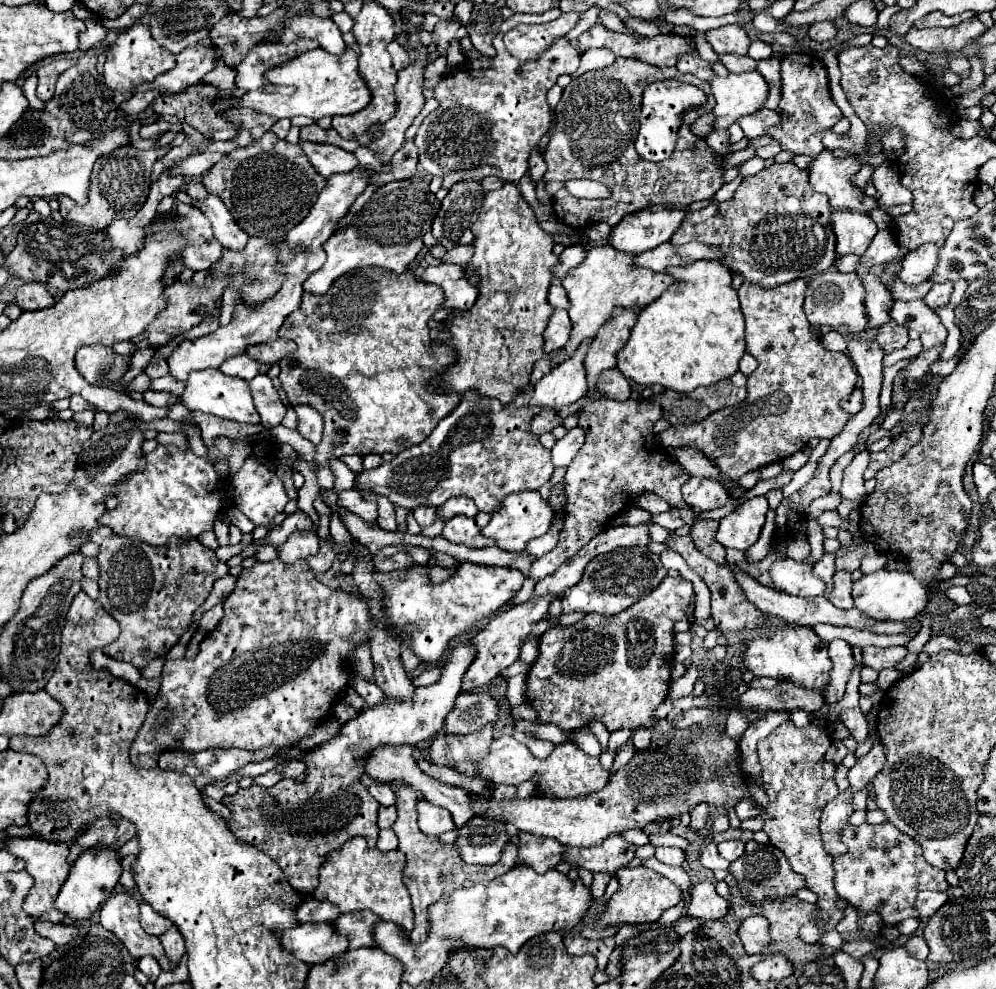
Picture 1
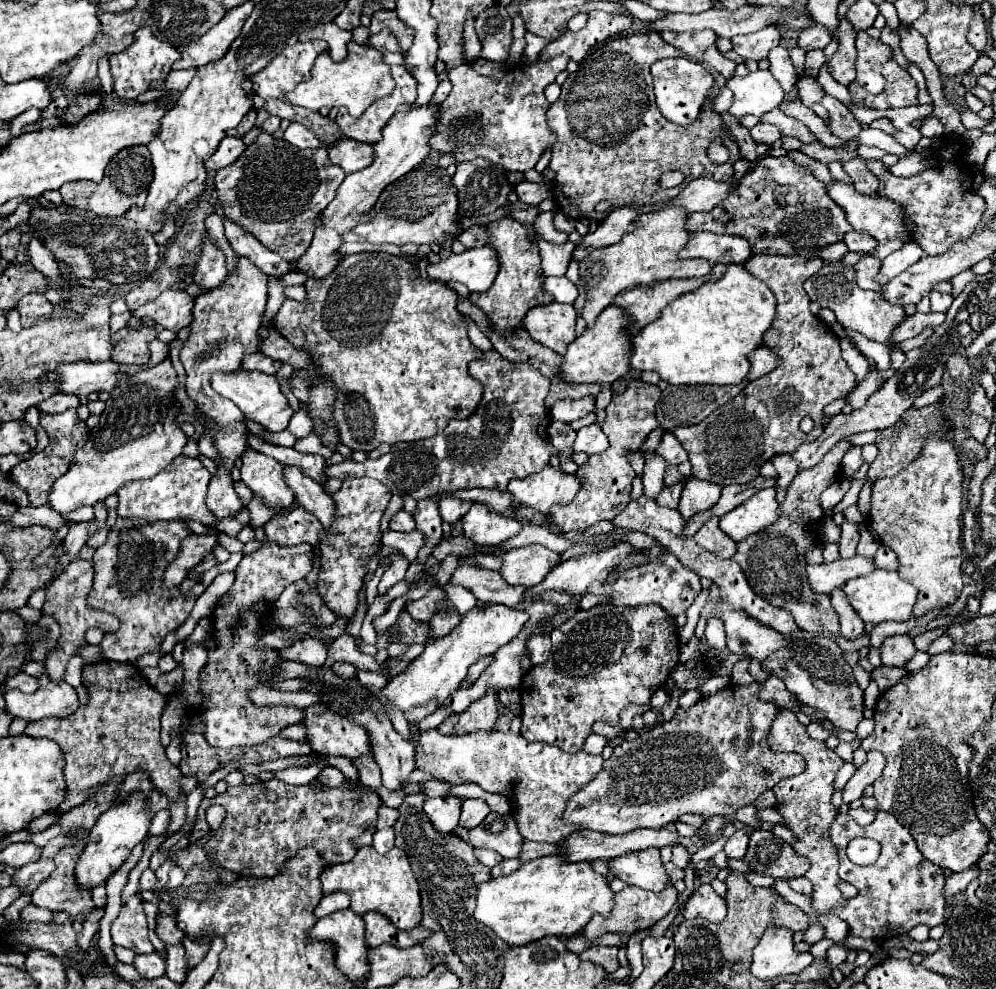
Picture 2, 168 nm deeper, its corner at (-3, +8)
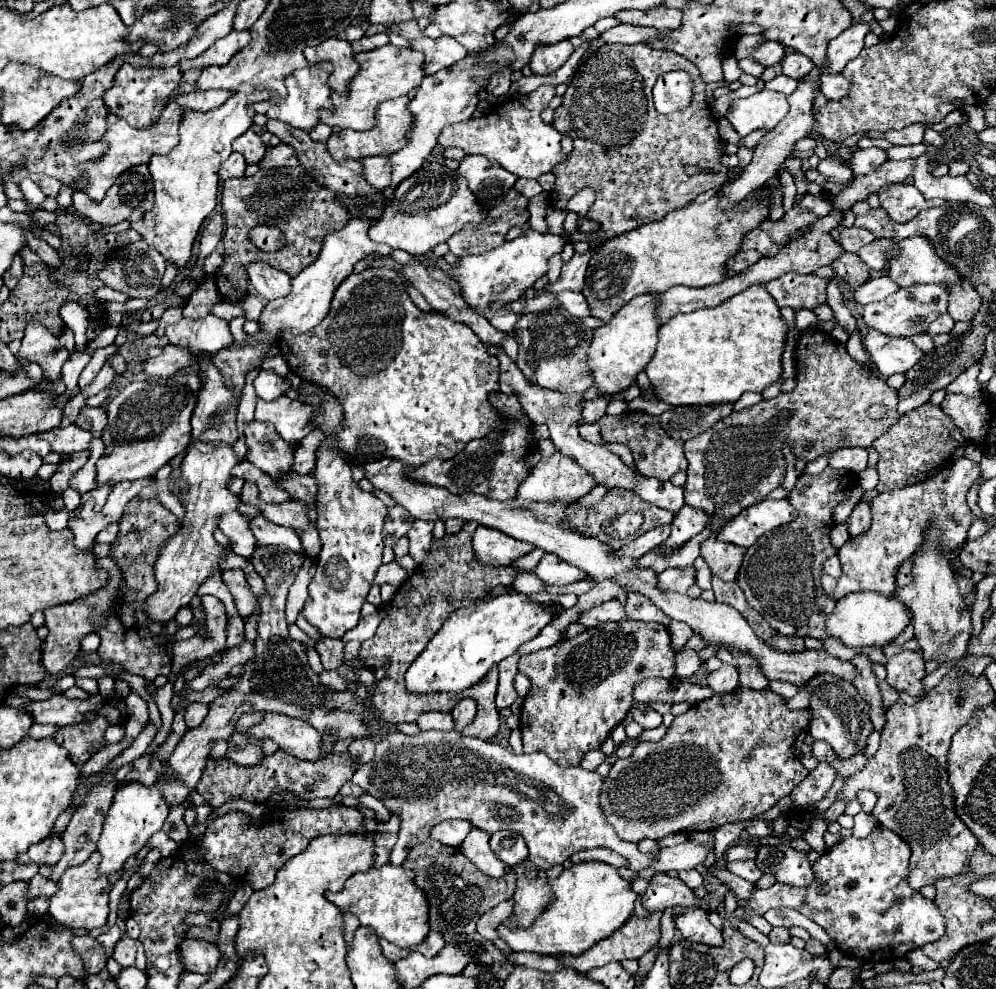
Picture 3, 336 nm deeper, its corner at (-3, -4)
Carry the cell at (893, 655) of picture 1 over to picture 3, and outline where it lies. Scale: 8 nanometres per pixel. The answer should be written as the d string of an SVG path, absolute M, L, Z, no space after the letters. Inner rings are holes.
M903 651L887 661L887 683L893 685L897 691L905 691L917 699L925 697L923 677L925 661L921 651Z

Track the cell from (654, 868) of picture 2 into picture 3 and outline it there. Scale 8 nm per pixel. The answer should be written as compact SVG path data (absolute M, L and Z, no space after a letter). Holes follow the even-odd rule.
M657 873L651 879L651 885L647 887L647 891L641 897L643 907L647 911L665 911L665 909L675 909L675 907L699 907L703 911L709 911L705 899L695 897L695 893L681 883L681 879L669 877L665 873Z

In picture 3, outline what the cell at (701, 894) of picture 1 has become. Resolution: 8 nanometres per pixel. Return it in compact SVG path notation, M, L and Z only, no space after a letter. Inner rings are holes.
M689 909L675 919L675 927L679 929L683 939L691 939L695 943L703 943L709 947L721 947L723 935L717 927L713 927L707 919L705 911Z

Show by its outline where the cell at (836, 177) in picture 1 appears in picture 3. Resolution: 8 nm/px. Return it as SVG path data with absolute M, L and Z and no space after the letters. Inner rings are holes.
M911 237L899 241L901 251L889 261L889 275L899 287L915 283L943 283L947 289L959 285L961 279L943 259L937 257L933 245L925 237Z

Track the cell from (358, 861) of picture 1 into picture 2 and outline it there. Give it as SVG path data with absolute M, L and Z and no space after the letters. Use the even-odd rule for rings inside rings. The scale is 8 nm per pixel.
M361 847L359 853L347 863L331 865L321 873L323 895L343 891L351 897L351 909L357 915L365 911L379 911L387 915L399 929L413 929L421 921L421 899L417 879L409 867L405 851L393 847L389 853L379 855L373 847Z

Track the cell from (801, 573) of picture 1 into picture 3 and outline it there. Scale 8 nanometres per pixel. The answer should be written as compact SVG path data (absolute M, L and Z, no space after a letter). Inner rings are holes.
M961 457L957 463L945 467L943 471L919 485L879 493L871 503L873 523L869 531L859 535L859 539L847 541L847 557L841 557L839 553L843 575L831 597L841 599L855 591L875 591L887 597L895 597L895 575L901 563L911 559L911 555L915 555L915 551L923 547L925 531L927 527L931 527L931 523L935 523L935 527L943 531L943 547L947 547L947 551L957 549L967 539L971 523L977 519L965 503L965 493L977 477L979 465L969 461L967 457Z

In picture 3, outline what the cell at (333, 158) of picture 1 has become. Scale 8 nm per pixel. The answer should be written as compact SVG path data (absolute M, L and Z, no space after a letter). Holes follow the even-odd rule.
M371 157L361 161L365 167L365 179L377 187L391 187L391 163L387 163L387 157Z

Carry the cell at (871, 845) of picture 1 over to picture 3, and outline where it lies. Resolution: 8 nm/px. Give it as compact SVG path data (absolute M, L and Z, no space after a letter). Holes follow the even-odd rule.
M877 827L865 839L857 839L857 837L841 839L835 847L827 849L819 857L819 861L813 865L815 879L809 887L791 887L783 883L775 883L769 889L755 887L751 893L751 899L745 901L745 907L735 909L735 917L741 921L747 921L747 911L755 915L765 915L767 909L789 907L789 909L797 909L805 917L819 923L825 929L825 933L837 943L839 951L849 953L849 957L855 957L861 961L873 961L873 963L907 957L909 951L919 949L925 943L933 943L945 933L945 921L939 909L935 907L935 903L927 901L921 893L913 891L907 883L909 857L911 857L911 851L907 843L903 843L899 835L895 835L891 829L885 829L885 827ZM819 885L823 885L827 891L825 893L819 891Z

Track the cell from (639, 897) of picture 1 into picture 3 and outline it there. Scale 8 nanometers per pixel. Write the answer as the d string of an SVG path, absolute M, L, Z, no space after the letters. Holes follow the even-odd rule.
M651 913L647 919L641 919L641 917L631 917L619 931L615 931L611 937L599 941L595 947L591 947L589 951L585 951L583 955L579 957L571 957L571 955L561 955L559 961L563 963L563 967L571 967L575 969L577 973L587 973L595 967L603 967L611 961L625 961L625 959L639 959L641 955L645 955L651 947L657 945L661 933L659 933L659 919L661 919L661 913Z

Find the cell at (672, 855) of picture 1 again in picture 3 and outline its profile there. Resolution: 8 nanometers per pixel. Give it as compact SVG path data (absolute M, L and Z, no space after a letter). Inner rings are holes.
M691 869L691 871L681 871L681 873L679 873L679 879L681 879L687 887L691 887L691 889L697 889L697 887L703 885L703 877L701 877L701 873L695 871L695 869Z

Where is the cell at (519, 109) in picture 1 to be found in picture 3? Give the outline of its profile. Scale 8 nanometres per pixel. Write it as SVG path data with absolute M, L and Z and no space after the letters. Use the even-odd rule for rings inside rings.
M549 85L539 87L537 91L523 97L511 97L499 103L491 115L445 127L439 135L439 145L443 149L459 147L467 155L485 155L487 159L497 161L503 169L517 177L537 179L543 173L551 173L555 165L567 159L567 155L561 149L561 133L553 125L543 123L541 119L541 111L549 105L553 97L555 87Z

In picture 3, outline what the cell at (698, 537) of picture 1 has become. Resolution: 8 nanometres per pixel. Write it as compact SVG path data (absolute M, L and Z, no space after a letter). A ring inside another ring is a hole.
M711 535L701 545L701 557L707 561L713 575L721 577L723 581L735 581L737 579L739 567L743 563L743 555L745 555L743 547L717 541L715 535Z

